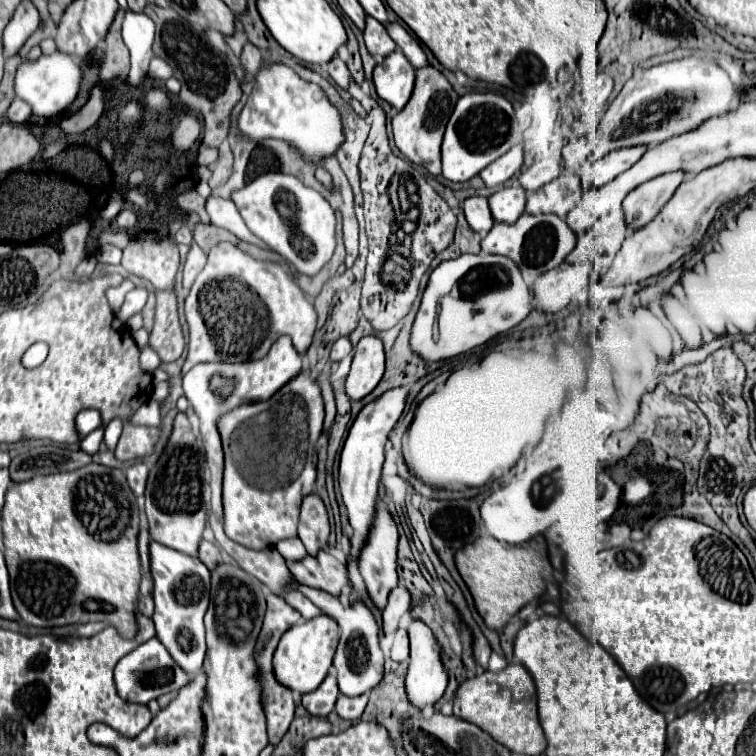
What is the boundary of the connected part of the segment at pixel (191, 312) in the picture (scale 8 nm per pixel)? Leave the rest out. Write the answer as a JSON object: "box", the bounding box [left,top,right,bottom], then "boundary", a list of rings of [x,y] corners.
{"box":[182,243,316,373],"boundary":[[[232,243],[212,247],[204,271],[186,297],[184,315],[190,337],[182,373],[198,363],[210,361],[258,361],[282,335],[292,339],[298,353],[306,353],[316,331],[314,305],[304,297],[302,289],[290,279],[284,267],[270,261],[256,261]]]}

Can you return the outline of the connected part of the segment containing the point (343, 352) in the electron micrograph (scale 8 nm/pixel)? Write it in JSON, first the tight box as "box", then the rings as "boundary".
{"box":[330,337,352,361],"boundary":[[[342,337],[342,339],[338,339],[338,341],[334,343],[332,353],[330,353],[330,359],[332,359],[332,361],[342,361],[350,351],[352,351],[352,343],[348,341],[348,337]]]}

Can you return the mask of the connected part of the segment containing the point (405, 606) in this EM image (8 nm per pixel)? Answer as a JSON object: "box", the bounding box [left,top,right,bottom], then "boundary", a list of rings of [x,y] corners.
{"box":[382,587,412,633],"boundary":[[[396,587],[392,589],[390,597],[388,597],[388,605],[382,613],[382,619],[384,619],[384,633],[394,633],[398,629],[398,623],[404,615],[410,613],[410,605],[412,605],[412,595],[406,587]]]}

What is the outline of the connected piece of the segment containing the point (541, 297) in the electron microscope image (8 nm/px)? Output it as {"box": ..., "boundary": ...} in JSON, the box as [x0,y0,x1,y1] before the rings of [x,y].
{"box":[534,263,590,313],"boundary":[[[562,263],[556,269],[540,275],[534,281],[534,297],[536,297],[536,305],[542,311],[554,313],[564,309],[570,299],[572,293],[578,289],[578,285],[582,287],[582,279],[586,279],[590,275],[590,267],[582,265],[572,265],[572,263]]]}

